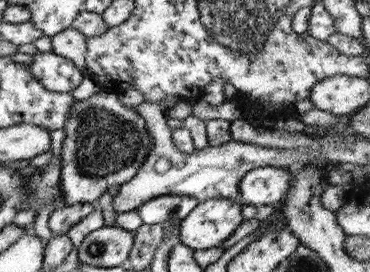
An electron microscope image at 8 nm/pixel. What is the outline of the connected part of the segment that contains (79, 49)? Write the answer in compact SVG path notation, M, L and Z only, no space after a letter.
M69 27L50 37L51 51L58 56L67 58L82 74L87 74L84 66L85 40L86 37L80 32Z

